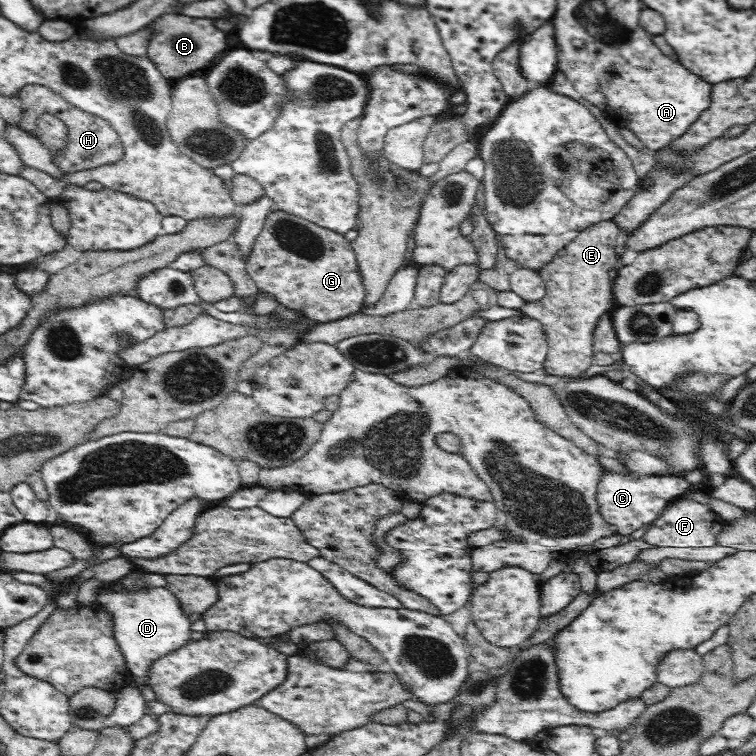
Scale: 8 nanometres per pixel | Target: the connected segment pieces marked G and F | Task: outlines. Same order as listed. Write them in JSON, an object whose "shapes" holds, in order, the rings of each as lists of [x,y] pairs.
{"shapes":[[[[278,208],[266,215],[263,229],[253,243],[245,268],[259,292],[270,294],[280,305],[302,313],[305,318],[317,324],[346,318],[363,309],[366,290],[363,289],[362,275],[359,274],[355,250],[350,240],[333,230],[322,228],[305,218],[294,217],[292,213]]],[[[680,498],[679,500],[672,501],[663,510],[663,513],[652,523],[652,527],[646,531],[643,540],[646,540],[650,545],[656,546],[657,548],[701,548],[701,547],[712,547],[719,545],[718,536],[724,527],[724,520],[721,516],[718,516],[708,505],[704,505],[698,501],[694,501],[689,498]]]]}

